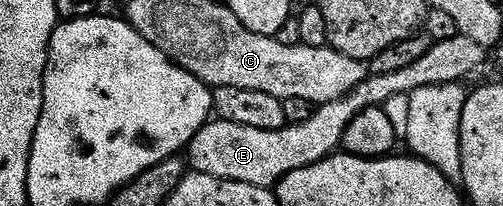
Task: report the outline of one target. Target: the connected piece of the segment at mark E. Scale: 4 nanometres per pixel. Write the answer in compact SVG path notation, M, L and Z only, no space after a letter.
M457 35L448 41L431 42L430 49L420 61L406 65L396 73L371 74L352 93L331 103L321 104L314 115L303 123L282 127L278 131L252 129L252 125L236 125L232 121L215 118L205 123L192 137L188 148L188 167L191 172L216 177L224 181L240 181L257 187L277 188L288 173L310 167L328 158L341 148L348 125L364 109L382 107L396 94L410 95L424 85L448 85L466 81L473 71L482 67L487 48L476 45L472 37Z

